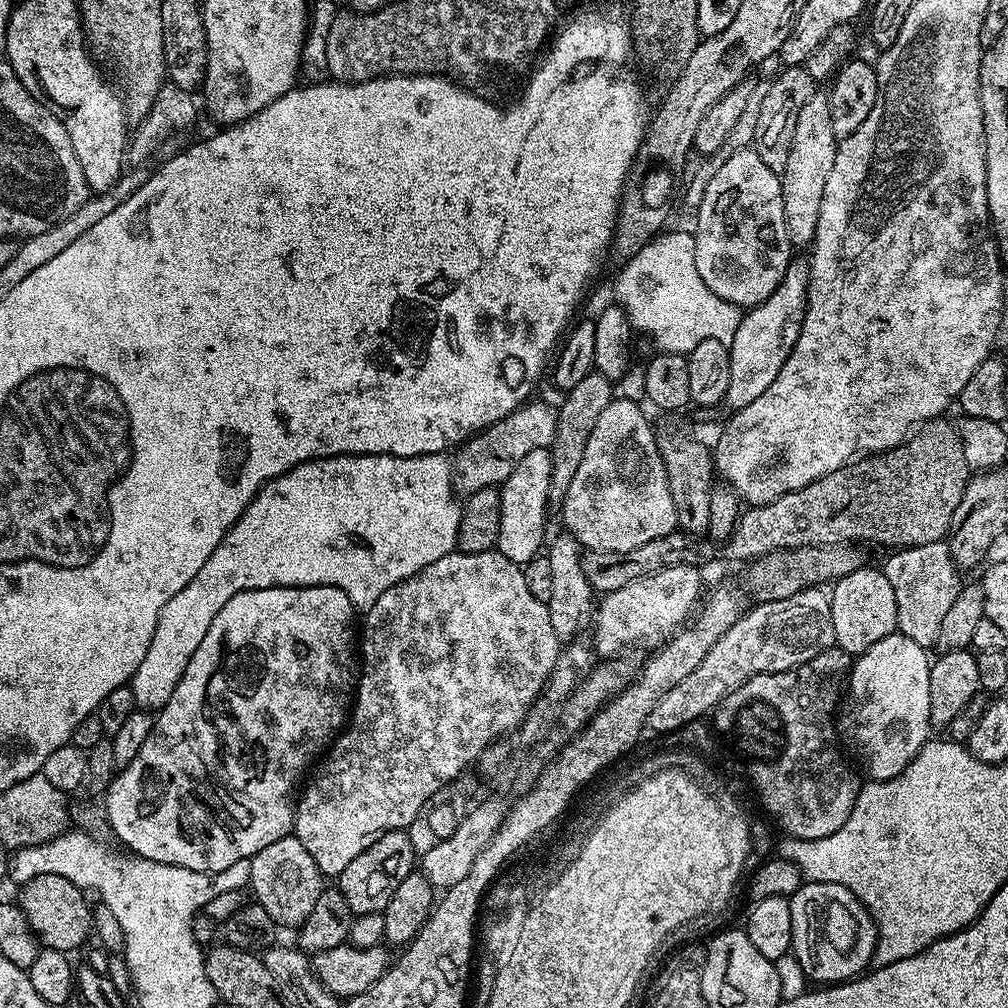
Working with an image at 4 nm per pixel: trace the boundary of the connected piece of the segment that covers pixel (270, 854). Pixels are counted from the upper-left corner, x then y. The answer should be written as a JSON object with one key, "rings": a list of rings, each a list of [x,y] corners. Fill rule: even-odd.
{"rings":[[[289,834],[278,838],[278,842],[270,842],[270,846],[266,846],[257,856],[253,856],[251,861],[248,883],[251,895],[256,895],[253,896],[255,903],[260,904],[262,910],[270,914],[270,918],[274,918],[277,926],[300,926],[304,923],[320,892],[326,887],[325,877],[318,870],[314,858],[310,858],[306,846],[298,842],[296,835]]]}

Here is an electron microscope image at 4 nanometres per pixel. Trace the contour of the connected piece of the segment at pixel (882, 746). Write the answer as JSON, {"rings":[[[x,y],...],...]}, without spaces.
{"rings":[[[898,630],[891,636],[882,638],[882,642],[874,642],[866,651],[855,657],[846,681],[846,703],[836,720],[836,731],[843,747],[856,755],[855,763],[862,769],[863,775],[869,781],[889,780],[906,766],[922,750],[922,746],[930,738],[928,728],[933,727],[930,718],[930,663],[929,653],[918,642],[906,638]]]}

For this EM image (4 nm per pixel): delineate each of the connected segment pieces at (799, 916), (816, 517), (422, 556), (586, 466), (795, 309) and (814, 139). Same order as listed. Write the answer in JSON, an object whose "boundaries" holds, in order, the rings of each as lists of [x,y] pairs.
{"boundaries":[[[[804,882],[801,883],[800,889],[790,897],[790,922],[794,922],[794,934],[792,935],[791,955],[796,956],[796,960],[800,963],[800,968],[815,983],[820,986],[831,986],[850,980],[861,975],[860,972],[864,967],[867,969],[872,964],[872,955],[876,949],[876,923],[872,920],[872,915],[866,910],[866,906],[857,898],[850,890],[846,890],[846,886],[835,884],[834,882]]],[[[944,418],[929,420],[919,430],[913,431],[903,444],[899,444],[894,449],[886,452],[878,452],[875,454],[865,455],[863,458],[857,458],[850,464],[834,470],[834,474],[826,474],[822,478],[818,478],[814,482],[810,482],[810,486],[802,486],[802,490],[794,490],[782,494],[782,498],[774,498],[774,502],[769,504],[758,504],[748,506],[741,511],[740,520],[734,526],[734,530],[728,539],[723,541],[724,556],[728,560],[745,560],[751,562],[759,560],[762,556],[768,556],[771,552],[788,552],[792,548],[826,548],[829,546],[848,546],[851,540],[869,540],[872,544],[896,544],[900,548],[913,548],[919,544],[926,542],[934,542],[935,540],[944,540],[949,530],[952,528],[952,519],[954,518],[954,510],[958,510],[958,502],[962,502],[962,494],[966,490],[970,479],[970,469],[966,462],[966,454],[962,450],[962,442],[960,441],[960,433],[955,427],[952,428],[944,421]]],[[[443,452],[426,454],[425,456],[327,456],[321,460],[308,460],[305,464],[294,466],[288,472],[274,477],[267,481],[260,493],[248,503],[248,508],[240,515],[236,525],[224,535],[224,541],[206,558],[206,566],[198,570],[194,579],[186,585],[166,606],[162,606],[160,617],[154,630],[154,638],[150,642],[150,650],[146,650],[146,658],[142,658],[142,666],[130,681],[130,687],[137,705],[144,710],[159,710],[174,694],[174,686],[186,674],[186,666],[190,666],[190,658],[194,650],[206,638],[206,630],[214,622],[218,610],[234,598],[234,594],[245,592],[251,588],[313,588],[314,586],[334,586],[350,598],[350,602],[357,610],[367,610],[374,606],[374,602],[383,592],[390,590],[395,584],[400,584],[403,580],[409,580],[414,574],[426,570],[430,562],[438,562],[438,558],[446,558],[446,554],[457,551],[456,539],[458,538],[458,526],[460,525],[461,501],[454,491],[454,464]]],[[[619,398],[605,406],[602,414],[598,414],[598,422],[594,422],[594,430],[590,430],[582,463],[578,470],[574,470],[574,478],[570,478],[570,486],[562,501],[564,524],[568,527],[565,528],[567,533],[578,541],[581,549],[590,552],[634,550],[634,546],[642,546],[653,538],[662,538],[662,534],[677,531],[674,498],[670,494],[662,454],[658,454],[654,424],[644,417],[640,406],[637,401]]],[[[792,259],[786,266],[786,274],[782,274],[782,282],[778,282],[774,294],[770,294],[770,298],[747,309],[741,315],[728,353],[730,386],[726,386],[723,403],[729,404],[729,409],[750,406],[750,402],[754,402],[754,398],[763,394],[773,384],[774,378],[778,378],[778,370],[786,366],[786,358],[790,358],[790,350],[794,350],[794,342],[798,342],[802,318],[806,316],[809,278],[807,259]]],[[[820,90],[798,110],[798,122],[794,122],[794,138],[790,138],[790,155],[786,166],[778,174],[782,186],[782,210],[786,218],[788,241],[794,246],[811,245],[816,237],[818,210],[822,206],[822,190],[826,190],[826,178],[834,166],[834,154],[838,141],[830,126],[830,106],[827,95]]]]}

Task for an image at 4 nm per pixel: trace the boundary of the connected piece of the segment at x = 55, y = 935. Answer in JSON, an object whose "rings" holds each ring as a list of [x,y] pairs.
{"rings":[[[42,874],[37,880],[22,885],[19,892],[19,906],[43,947],[72,954],[75,948],[87,942],[88,935],[93,935],[93,905],[84,897],[87,896],[85,889],[70,882],[70,878],[62,878],[59,874]]]}

